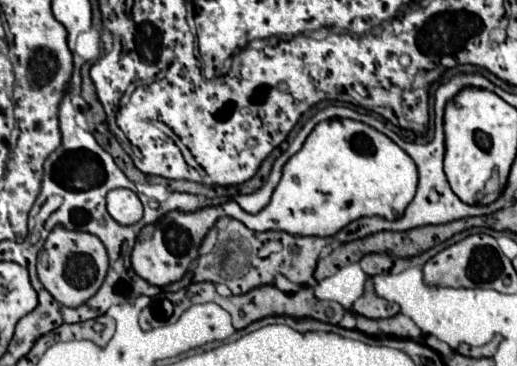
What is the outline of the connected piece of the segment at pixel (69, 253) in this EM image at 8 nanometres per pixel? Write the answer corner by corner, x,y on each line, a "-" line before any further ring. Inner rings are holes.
56,226
46,242
44,250
38,260
38,278
44,284
44,288
64,306
76,308
84,304
88,298
92,298
98,288
102,286
108,270
108,254
100,238
92,236
90,232
76,232
66,230
64,226

